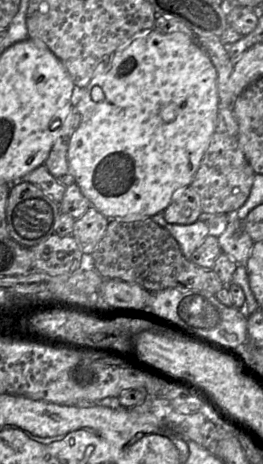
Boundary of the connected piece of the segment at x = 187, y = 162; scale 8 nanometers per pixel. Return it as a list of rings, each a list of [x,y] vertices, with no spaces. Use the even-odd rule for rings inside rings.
[[[156,28],[144,30],[122,46],[115,53],[111,63],[105,69],[97,72],[89,84],[81,89],[83,89],[83,96],[76,105],[80,113],[80,124],[71,136],[67,151],[67,160],[74,176],[74,183],[90,201],[90,206],[97,209],[109,221],[132,214],[151,217],[162,213],[181,190],[191,185],[210,139],[216,132],[219,109],[217,71],[209,56],[193,38],[189,38],[181,32],[166,34]]]

